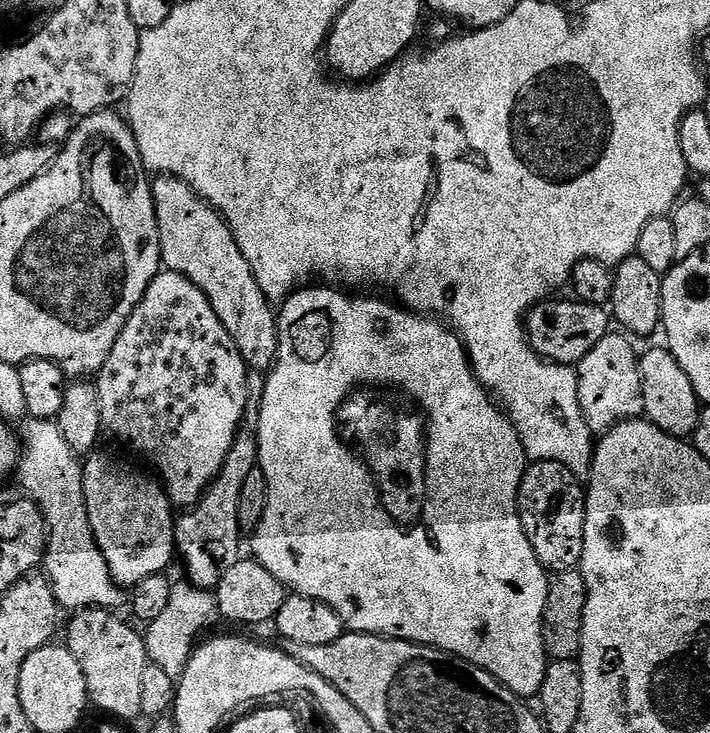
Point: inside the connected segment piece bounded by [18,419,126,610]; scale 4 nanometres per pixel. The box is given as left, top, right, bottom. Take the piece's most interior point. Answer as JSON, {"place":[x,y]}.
{"place":[52,475]}

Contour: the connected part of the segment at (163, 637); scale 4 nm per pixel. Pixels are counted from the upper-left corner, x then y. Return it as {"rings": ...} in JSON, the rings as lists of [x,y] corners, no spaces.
{"rings":[[[190,582],[183,583],[173,583],[170,598],[166,602],[166,610],[162,610],[158,618],[150,621],[147,625],[148,632],[143,633],[151,664],[159,666],[168,677],[174,678],[177,682],[182,678],[182,674],[186,674],[186,666],[201,639],[200,632],[214,627],[222,620],[218,610],[218,598],[213,589],[199,588]]]}

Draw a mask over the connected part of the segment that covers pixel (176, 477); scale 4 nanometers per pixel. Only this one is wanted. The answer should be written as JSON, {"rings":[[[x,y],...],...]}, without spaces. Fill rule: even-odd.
{"rings":[[[162,270],[150,282],[142,302],[130,314],[110,358],[102,366],[94,383],[98,390],[98,406],[102,410],[102,429],[132,452],[156,467],[164,493],[180,510],[197,504],[212,479],[220,473],[230,446],[242,431],[244,411],[248,408],[248,376],[250,370],[234,346],[234,338],[226,334],[226,326],[218,322],[214,306],[182,274]]]}

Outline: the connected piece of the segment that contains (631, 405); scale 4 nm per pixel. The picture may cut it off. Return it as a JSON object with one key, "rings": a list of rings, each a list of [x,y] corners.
{"rings":[[[616,330],[609,331],[608,336],[602,338],[602,342],[598,342],[598,346],[594,346],[594,350],[590,350],[590,354],[586,354],[586,358],[575,365],[578,402],[582,406],[584,421],[593,434],[603,434],[623,420],[644,416],[640,356],[631,342],[627,335]]]}

